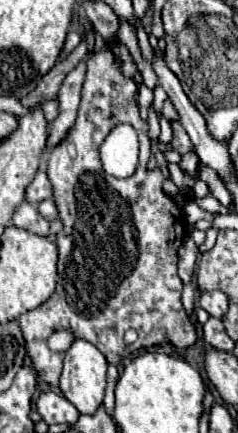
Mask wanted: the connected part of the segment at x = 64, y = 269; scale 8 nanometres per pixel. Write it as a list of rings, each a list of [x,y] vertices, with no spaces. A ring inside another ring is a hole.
[[[105,44],[101,50],[91,50],[87,56],[87,78],[83,82],[75,128],[71,128],[71,136],[67,136],[67,140],[63,140],[63,144],[59,144],[59,148],[51,152],[47,164],[49,182],[53,186],[53,200],[59,210],[59,220],[63,222],[63,230],[57,234],[57,288],[47,302],[37,306],[35,310],[25,312],[19,318],[19,326],[23,330],[27,354],[33,362],[33,368],[39,378],[43,378],[51,388],[57,388],[63,364],[63,354],[51,352],[47,346],[49,334],[57,328],[71,328],[77,338],[91,340],[91,344],[95,344],[113,364],[119,364],[123,358],[137,352],[139,348],[149,348],[153,344],[169,342],[177,350],[187,350],[191,344],[197,342],[197,332],[181,304],[183,282],[177,274],[177,250],[183,244],[183,236],[187,234],[187,228],[183,224],[185,216],[161,190],[161,184],[165,180],[161,170],[147,172],[147,160],[151,154],[151,140],[147,136],[147,130],[149,124],[141,120],[137,108],[137,82],[121,72],[119,58],[113,54],[113,46]],[[111,120],[131,124],[139,132],[139,166],[137,172],[125,180],[105,174],[99,158],[99,146],[111,132]],[[127,328],[137,330],[139,344],[123,344],[123,334]]]

